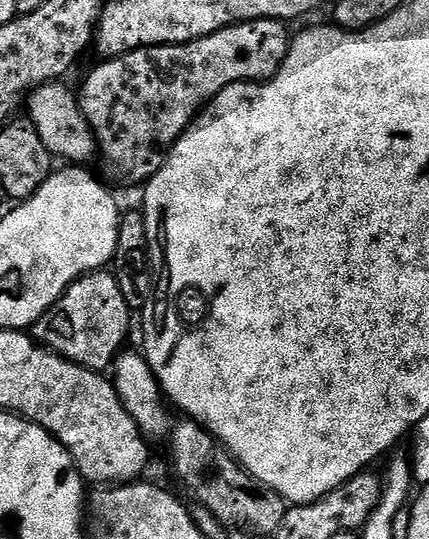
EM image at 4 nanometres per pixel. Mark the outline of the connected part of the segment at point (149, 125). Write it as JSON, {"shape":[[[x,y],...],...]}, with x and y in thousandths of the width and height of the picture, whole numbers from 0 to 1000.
{"shape":[[[569,39],[562,46],[538,46],[485,69],[436,76],[431,83],[361,83],[287,98],[282,106],[235,111],[235,121],[182,165],[182,186],[224,254],[231,289],[242,289],[252,304],[240,327],[254,338],[282,336],[289,343],[324,345],[347,336],[380,310],[401,267],[429,247],[438,230],[520,165],[557,150],[613,154],[653,130],[676,82],[671,54],[674,48],[660,39]]]}

